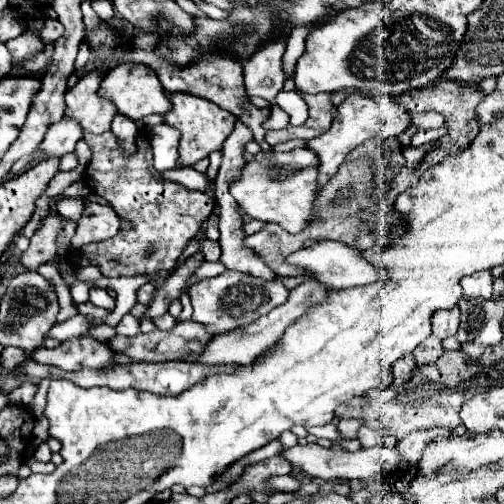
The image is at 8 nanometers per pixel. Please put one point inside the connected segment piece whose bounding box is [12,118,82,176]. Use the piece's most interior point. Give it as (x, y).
(61, 138)

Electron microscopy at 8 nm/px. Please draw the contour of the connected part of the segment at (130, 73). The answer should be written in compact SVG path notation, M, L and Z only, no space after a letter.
M120 64L116 68L112 68L110 72L106 72L98 96L108 98L114 106L116 112L130 118L130 120L140 120L144 116L150 114L166 114L170 110L170 100L164 96L164 88L158 80L158 76L154 74L154 70L150 70L148 66L142 64Z

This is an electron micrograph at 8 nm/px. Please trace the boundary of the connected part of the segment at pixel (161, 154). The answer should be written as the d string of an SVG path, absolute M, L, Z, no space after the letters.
M152 128L148 142L154 152L154 168L158 172L180 168L178 166L178 143L180 132L175 128Z

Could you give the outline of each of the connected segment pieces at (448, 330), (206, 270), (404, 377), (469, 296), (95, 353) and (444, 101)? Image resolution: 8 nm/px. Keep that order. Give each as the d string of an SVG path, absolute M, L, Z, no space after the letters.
M454 306L452 310L438 310L432 316L432 332L440 340L454 336L458 332L458 324L460 324L460 308L458 306Z
M202 262L202 266L200 266L200 270L192 276L192 280L186 284L186 288L184 288L184 292L192 286L192 284L196 284L196 282L200 282L202 278L212 278L212 276L216 276L216 274L222 274L224 272L224 268L222 268L222 262Z
M410 354L410 356L404 356L404 358L400 358L400 360L396 360L396 362L392 364L394 384L396 384L396 386L406 384L406 382L412 378L414 368L416 368L416 360L414 360L414 356L412 356L412 354Z
M476 272L474 276L466 276L460 280L462 286L462 298L466 300L488 300L492 296L492 282L494 278L490 272Z
M76 336L60 342L56 348L38 348L38 352L32 352L32 358L72 372L82 366L104 368L106 364L112 364L112 350L92 336Z
M444 80L444 82L436 82L432 86L426 86L426 88L420 88L416 92L410 92L410 94L402 94L400 96L400 104L410 112L410 110L418 110L418 112L424 112L424 110L432 110L432 112L440 112L446 120L446 136L440 138L440 144L434 144L432 150L426 152L424 156L424 166L420 164L416 168L416 174L420 176L422 170L428 170L430 166L434 166L438 160L450 156L450 154L458 154L462 152L470 140L474 140L474 136L478 134L480 130L480 124L474 116L474 106L478 106L478 100L482 98L484 94L478 90L478 88L472 88L472 86L462 86L458 82L450 82L450 80Z

